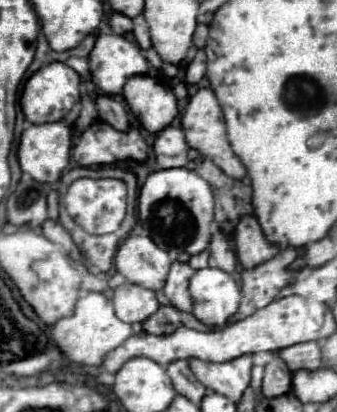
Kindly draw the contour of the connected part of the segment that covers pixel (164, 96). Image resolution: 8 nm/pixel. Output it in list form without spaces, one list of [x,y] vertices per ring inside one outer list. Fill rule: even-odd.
[[[137,74],[137,78],[129,78],[123,98],[147,132],[161,132],[177,116],[177,98],[159,76]]]

